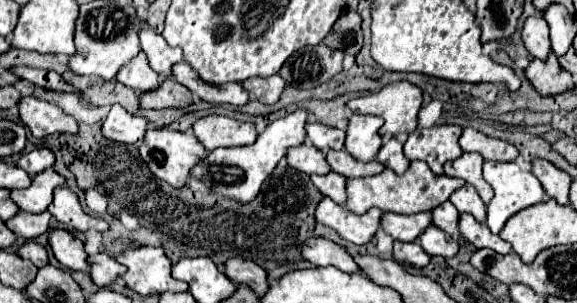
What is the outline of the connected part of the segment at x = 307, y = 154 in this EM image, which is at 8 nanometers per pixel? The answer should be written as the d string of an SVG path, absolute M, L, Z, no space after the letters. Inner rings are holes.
M303 143L299 147L293 147L289 149L287 153L287 161L293 169L297 171L303 171L307 175L327 175L331 171L327 159L325 159L325 153L315 149L311 143Z

